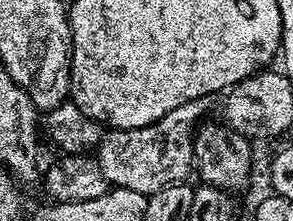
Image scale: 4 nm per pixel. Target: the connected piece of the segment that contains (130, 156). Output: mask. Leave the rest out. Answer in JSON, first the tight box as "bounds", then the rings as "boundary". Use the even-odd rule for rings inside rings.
{"bounds":[95,99,205,194],"boundary":[[[204,99],[192,100],[171,110],[154,124],[142,128],[106,131],[95,149],[95,161],[108,183],[115,188],[152,194],[169,184],[184,181],[189,168],[191,172],[195,164],[193,155],[195,125],[202,119],[200,116],[205,104]]]}

